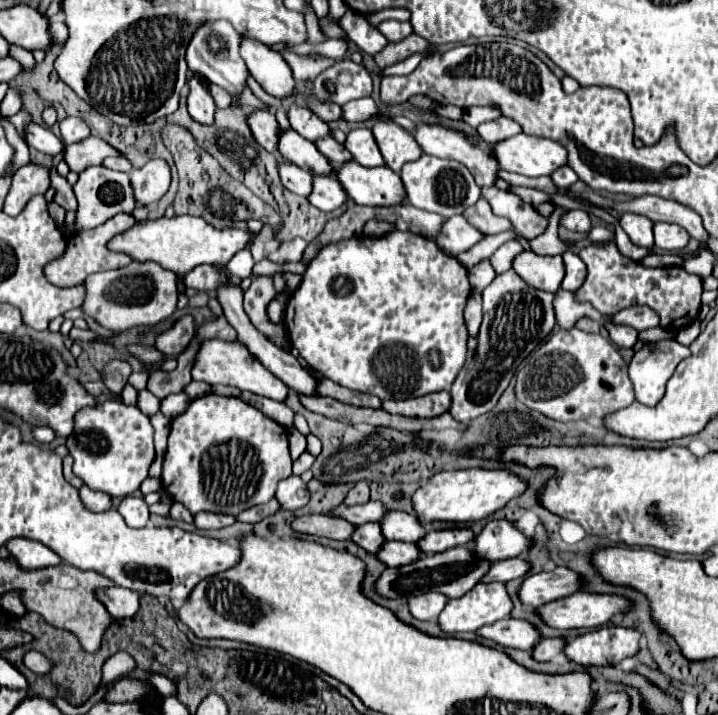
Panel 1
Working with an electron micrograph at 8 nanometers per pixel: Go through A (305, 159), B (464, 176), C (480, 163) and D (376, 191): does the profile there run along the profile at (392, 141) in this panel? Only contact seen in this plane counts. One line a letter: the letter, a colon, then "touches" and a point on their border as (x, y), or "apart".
A: apart
B: touches (409, 161)
C: touches (418, 143)
D: touches (390, 169)

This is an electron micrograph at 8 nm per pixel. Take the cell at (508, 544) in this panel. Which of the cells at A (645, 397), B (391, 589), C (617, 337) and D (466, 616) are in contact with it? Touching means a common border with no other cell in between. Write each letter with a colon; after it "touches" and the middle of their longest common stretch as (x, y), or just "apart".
A: apart
B: touches (480, 557)
C: apart
D: apart

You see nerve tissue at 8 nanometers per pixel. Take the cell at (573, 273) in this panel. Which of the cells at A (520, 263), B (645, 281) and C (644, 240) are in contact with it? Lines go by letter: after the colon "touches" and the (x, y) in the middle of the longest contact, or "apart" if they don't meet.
A: touches (564, 270)
B: touches (585, 267)
C: apart

